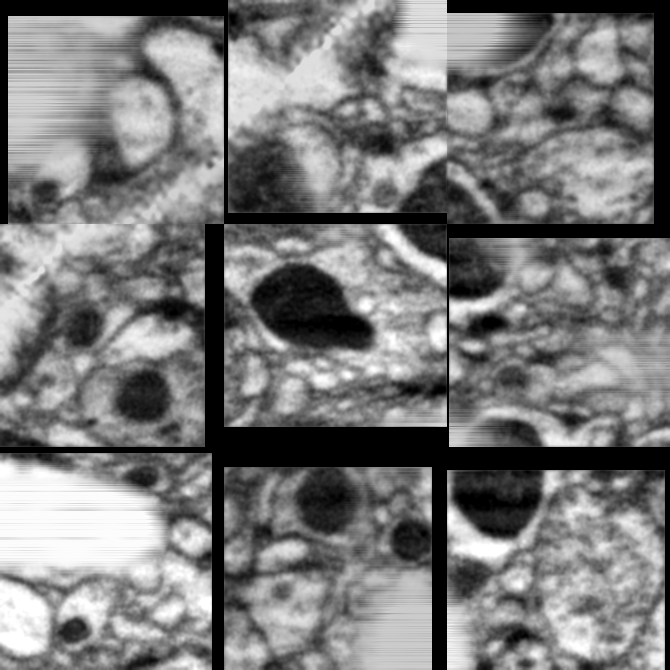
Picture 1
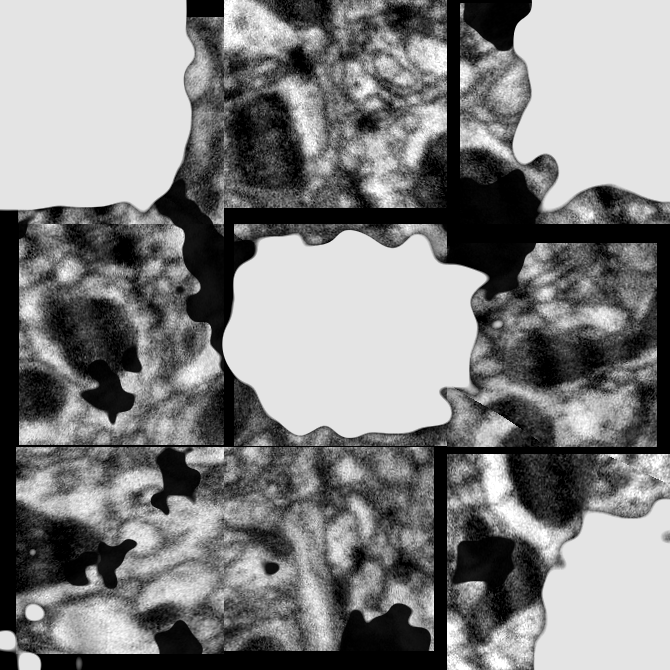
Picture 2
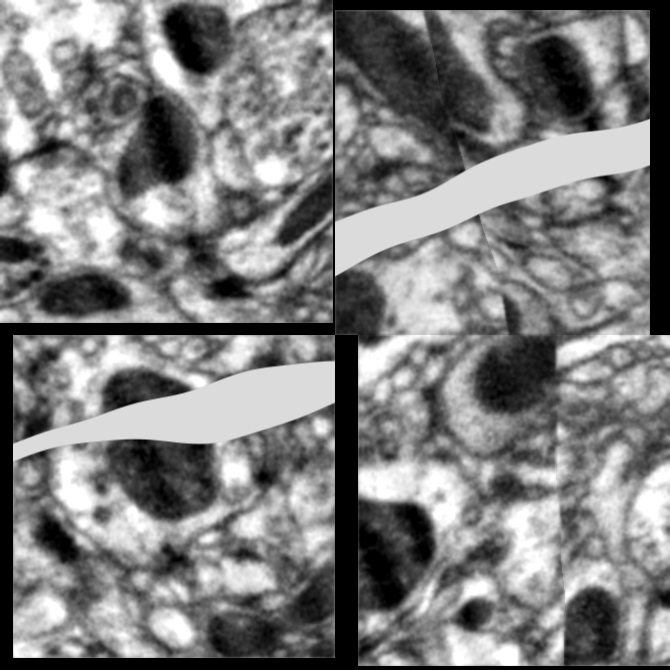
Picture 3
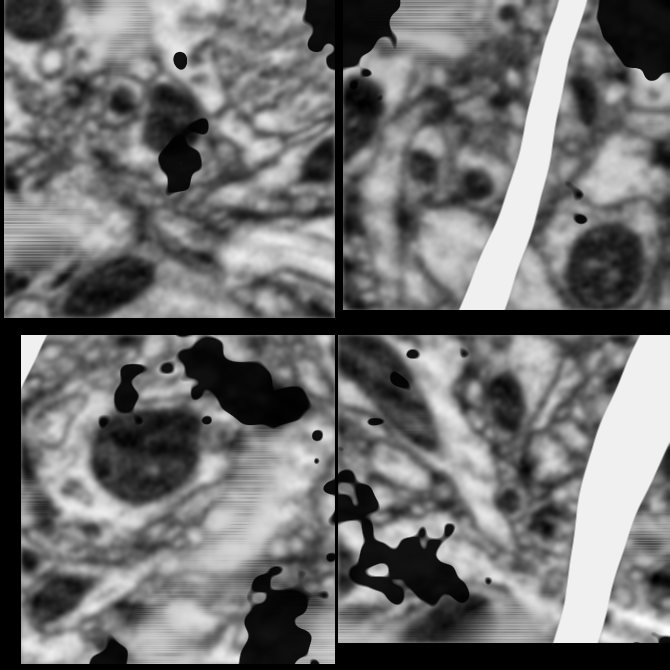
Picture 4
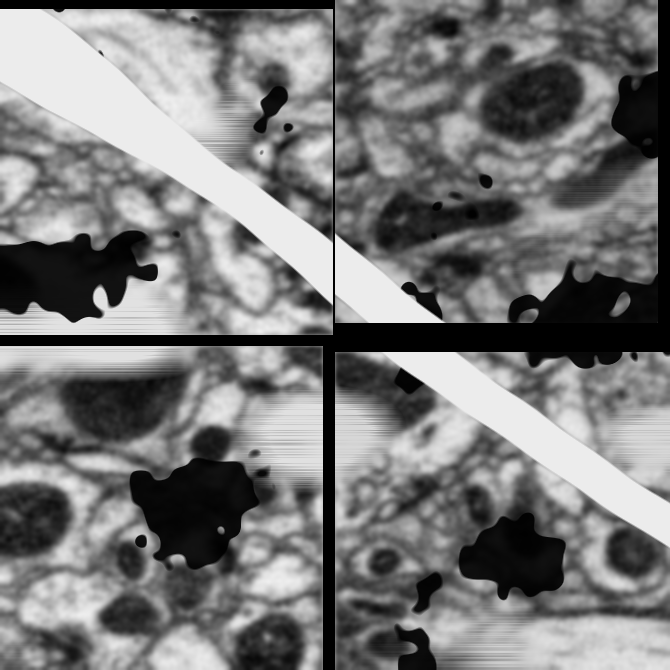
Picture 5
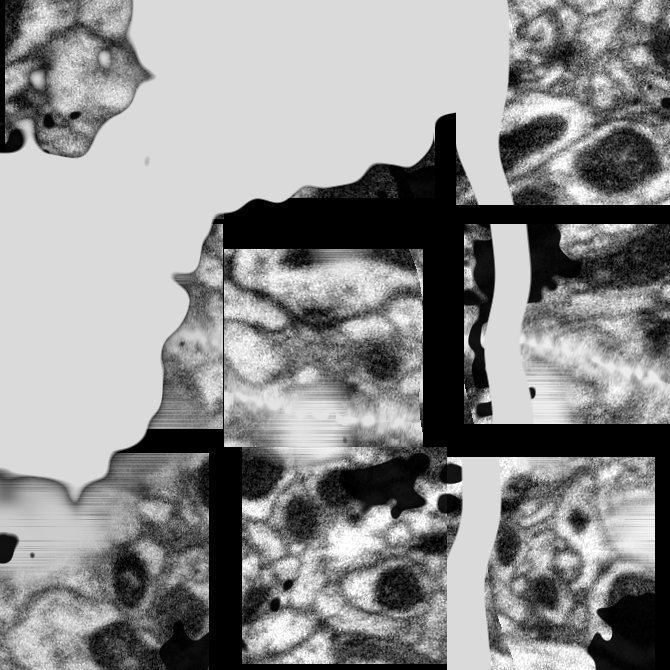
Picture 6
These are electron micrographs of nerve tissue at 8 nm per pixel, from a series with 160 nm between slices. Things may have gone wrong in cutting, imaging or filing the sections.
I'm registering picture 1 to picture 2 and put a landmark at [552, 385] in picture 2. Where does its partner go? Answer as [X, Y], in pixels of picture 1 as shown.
[535, 414]

